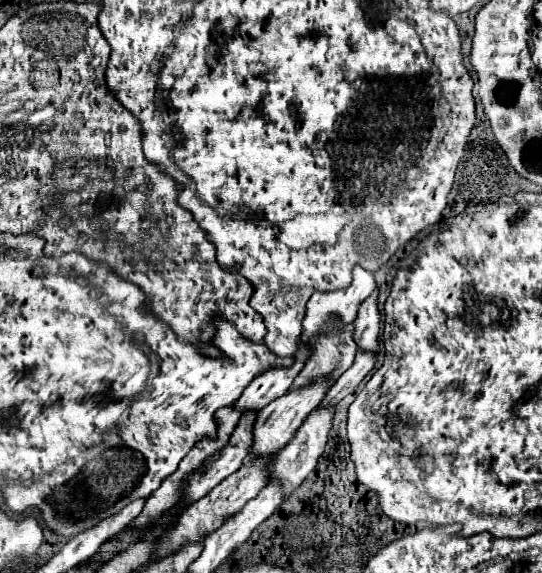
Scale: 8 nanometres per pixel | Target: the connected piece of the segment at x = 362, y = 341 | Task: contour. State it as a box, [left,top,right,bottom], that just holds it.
[354,290,380,356]

